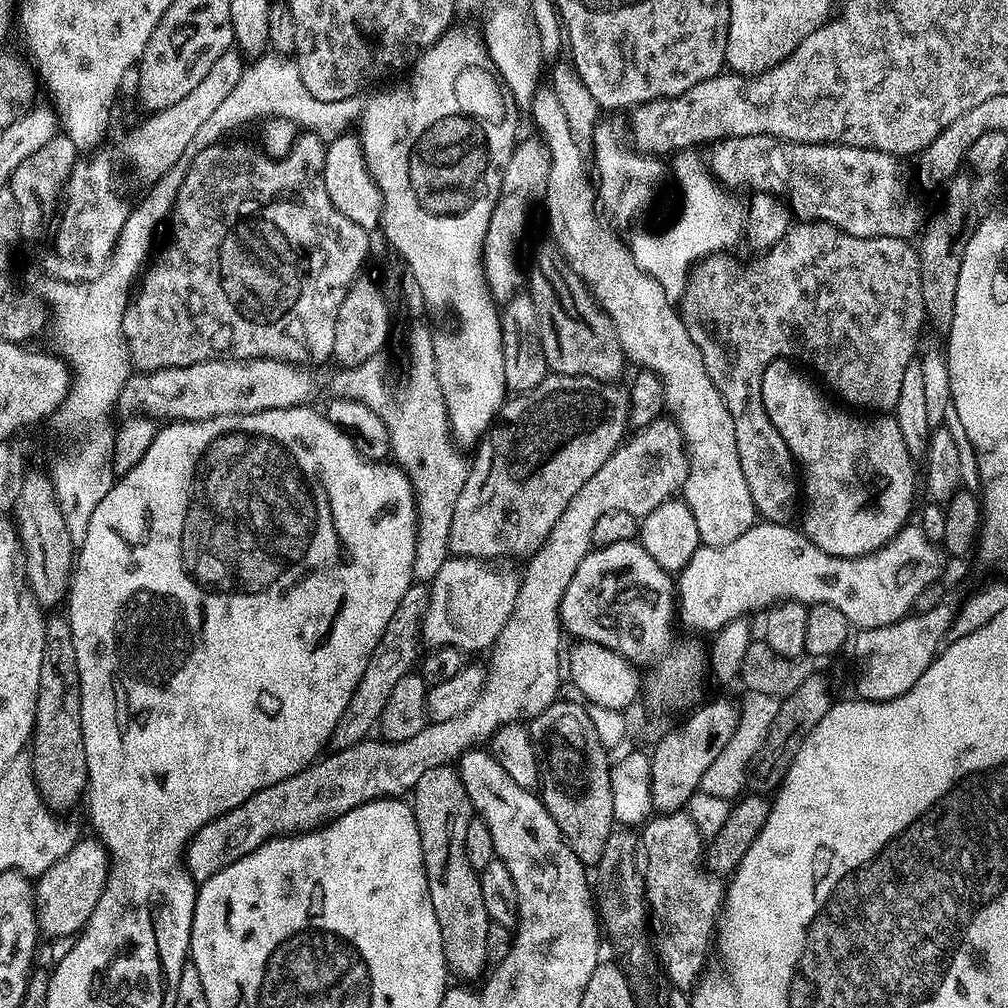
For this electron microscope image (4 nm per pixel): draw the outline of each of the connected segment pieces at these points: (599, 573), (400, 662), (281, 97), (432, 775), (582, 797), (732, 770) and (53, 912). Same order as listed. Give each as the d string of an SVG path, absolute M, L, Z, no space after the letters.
M636 540L614 542L614 546L593 547L591 552L578 562L574 578L566 586L566 594L560 603L560 626L577 641L589 640L622 654L637 666L652 664L668 652L672 644L672 620L678 616L678 601L673 573L667 572Z
M413 582L406 590L406 594L402 594L402 602L398 602L398 610L394 610L394 618L390 618L390 626L386 626L386 634L382 634L378 646L374 646L374 654L370 654L370 662L366 662L366 670L362 670L362 682L358 682L334 730L330 741L333 749L349 748L369 739L380 723L382 710L386 710L386 702L390 699L398 678L409 675L417 667L418 657L422 652L420 623L424 621L426 614L428 589L427 583Z
M265 54L253 59L245 67L243 74L238 78L234 90L214 106L213 112L202 118L202 126L198 126L194 138L203 138L207 144L219 141L227 132L235 130L239 124L248 124L259 116L289 120L301 129L313 132L318 139L325 142L336 140L345 135L348 128L357 123L364 109L363 95L342 98L338 102L322 102L322 98L314 98L306 86L302 86L302 74L298 74L295 59L284 54Z
M447 764L426 770L426 774L418 778L410 793L410 803L416 815L430 902L434 902L434 914L442 930L442 950L448 971L461 981L472 982L475 976L483 977L489 967L487 931L492 924L488 919L488 898L481 873L470 866L470 858L466 858L466 826L470 826L474 818L472 803L459 771Z
M557 699L542 714L533 716L530 721L530 731L533 741L538 745L539 755L542 757L542 780L552 789L546 795L546 803L554 822L562 830L562 834L568 840L568 844L578 858L586 866L596 866L603 856L606 840L614 831L612 819L618 816L614 806L614 794L612 793L612 765L608 760L609 749L598 738L598 730L594 730L594 722L590 722L590 714L583 703L574 700Z
M745 691L743 695L744 700L739 701L738 727L730 737L730 742L726 742L726 746L722 746L722 751L718 754L718 758L714 758L714 762L706 770L706 774L702 774L700 783L701 793L721 796L724 800L735 801L745 791L750 780L750 769L756 755L760 753L766 742L766 734L770 734L770 725L774 723L780 705L780 701L774 699L770 694Z
M77 839L76 845L50 870L46 870L34 884L36 893L36 913L38 915L38 928L48 938L58 936L75 937L96 912L98 898L104 896L110 869L110 855L108 849L99 839Z

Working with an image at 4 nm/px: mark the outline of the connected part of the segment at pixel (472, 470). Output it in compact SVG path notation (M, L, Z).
M550 374L534 390L505 399L498 419L475 445L476 457L471 457L466 484L451 519L451 555L489 562L504 562L507 556L531 558L554 530L554 522L562 518L562 510L570 506L570 498L602 470L602 462L624 443L629 431L628 390L620 386L585 376Z

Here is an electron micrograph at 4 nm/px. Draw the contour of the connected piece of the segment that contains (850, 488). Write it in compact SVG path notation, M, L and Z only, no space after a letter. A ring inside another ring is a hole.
M788 358L766 366L766 374L762 374L762 406L766 406L770 422L782 434L785 449L802 469L802 531L826 554L854 558L876 552L909 523L908 515L916 500L917 465L906 450L902 430L898 430L892 414L867 416L835 408L795 366Z

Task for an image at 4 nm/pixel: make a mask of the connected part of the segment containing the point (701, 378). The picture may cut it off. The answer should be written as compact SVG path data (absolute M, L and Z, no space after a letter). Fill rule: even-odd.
M551 86L537 87L530 99L530 105L532 105L532 120L540 131L537 132L539 139L544 141L550 154L550 170L546 178L542 208L548 211L551 239L562 250L568 265L583 278L584 284L600 303L600 309L610 318L618 342L624 351L625 361L632 363L633 360L637 369L649 368L654 374L658 374L658 378L662 378L667 411L680 427L680 432L684 435L684 446L688 450L688 477L682 489L682 499L694 514L694 523L698 526L701 545L726 546L726 542L734 542L734 538L746 534L746 530L750 530L750 526L758 520L754 498L750 498L750 489L746 486L746 478L742 475L742 462L738 462L734 418L730 418L730 410L726 410L722 394L718 394L714 382L710 382L710 374L706 374L706 362L702 362L702 354L698 346L694 346L684 325L684 319L680 317L673 301L666 298L666 294L656 280L650 278L636 265L631 247L625 241L623 244L611 232L613 229L602 219L598 211L596 190L589 165L578 154L577 143L570 134L567 114L559 104L555 90Z

